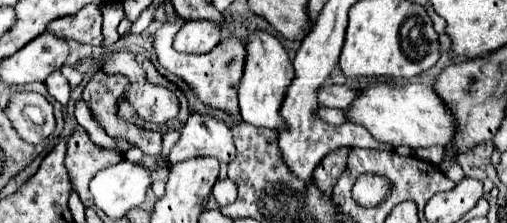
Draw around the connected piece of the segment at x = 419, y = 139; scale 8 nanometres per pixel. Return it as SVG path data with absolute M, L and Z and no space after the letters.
M378 82L360 92L352 108L346 110L348 120L362 124L380 142L390 142L392 146L428 148L428 146L448 146L456 136L456 118L448 112L448 106L434 94L434 88L424 84L394 84Z

